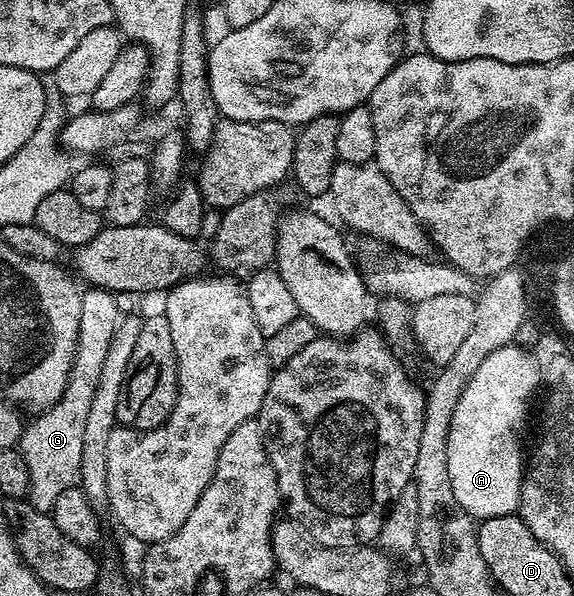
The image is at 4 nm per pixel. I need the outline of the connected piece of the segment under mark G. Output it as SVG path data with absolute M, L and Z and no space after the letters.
M89 288L82 294L80 327L77 329L76 349L69 367L68 381L59 402L41 412L31 424L23 428L17 450L24 459L29 475L27 500L34 509L49 514L60 493L77 486L80 481L81 444L84 438L85 422L89 416L93 394L100 381L104 360L108 355L116 325L122 311L116 303L117 296L102 288Z

